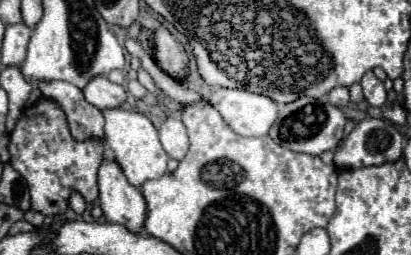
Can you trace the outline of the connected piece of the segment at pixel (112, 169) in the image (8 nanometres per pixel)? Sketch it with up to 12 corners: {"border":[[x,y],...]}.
{"border":[[114,159],[98,169],[110,223],[142,231],[146,201]]}

